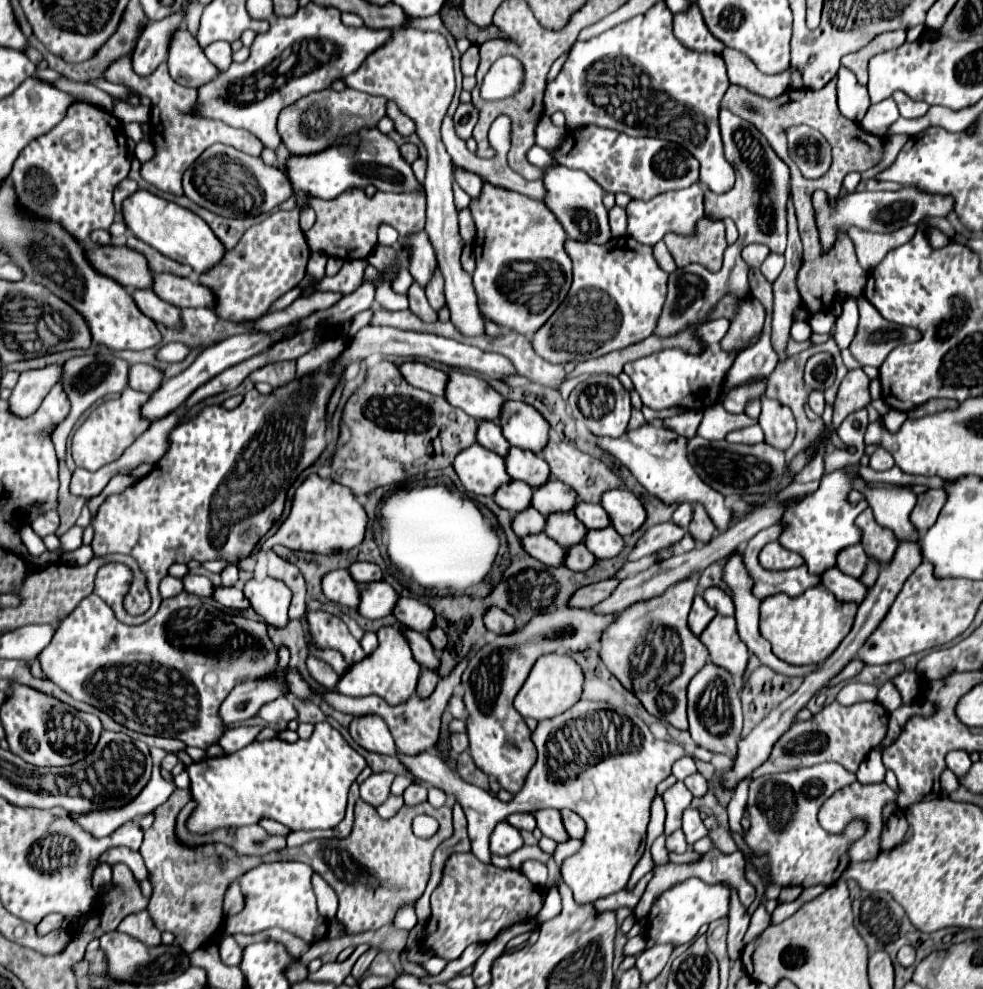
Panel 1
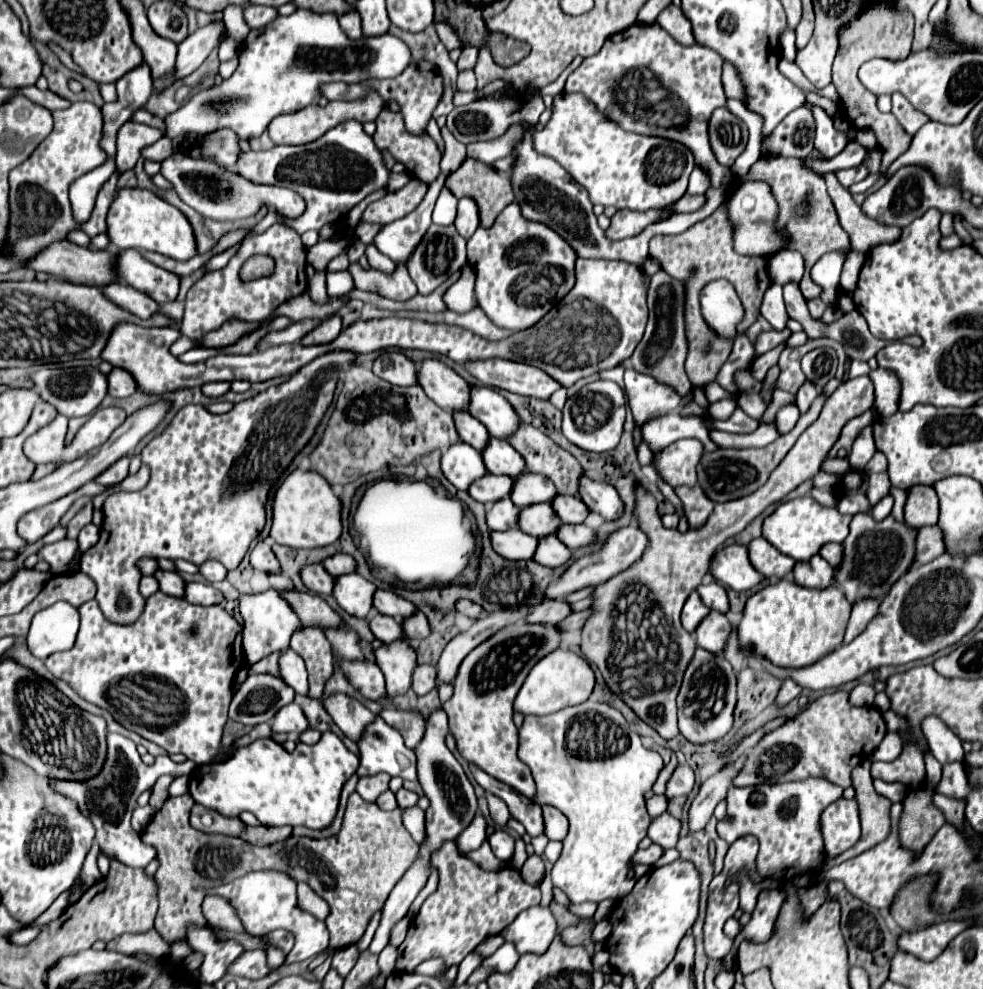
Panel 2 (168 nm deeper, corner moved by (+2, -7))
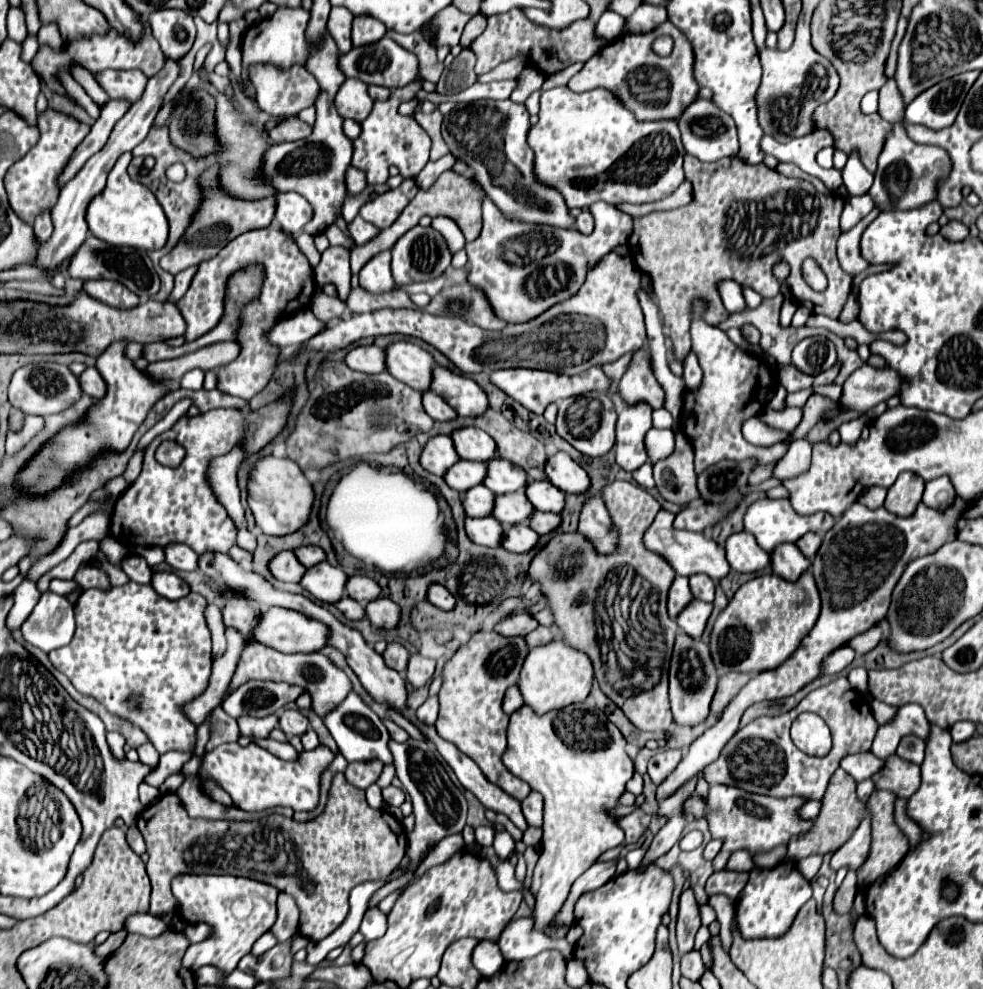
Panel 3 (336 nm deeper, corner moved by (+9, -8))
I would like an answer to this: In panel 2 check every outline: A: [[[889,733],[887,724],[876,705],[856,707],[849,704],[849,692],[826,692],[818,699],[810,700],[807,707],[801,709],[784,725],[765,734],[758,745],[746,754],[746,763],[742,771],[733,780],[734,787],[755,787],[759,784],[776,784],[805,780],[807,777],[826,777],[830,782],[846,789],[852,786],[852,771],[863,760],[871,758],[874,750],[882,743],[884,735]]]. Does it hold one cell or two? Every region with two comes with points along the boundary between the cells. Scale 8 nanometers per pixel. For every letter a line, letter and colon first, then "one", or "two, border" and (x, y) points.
A: one

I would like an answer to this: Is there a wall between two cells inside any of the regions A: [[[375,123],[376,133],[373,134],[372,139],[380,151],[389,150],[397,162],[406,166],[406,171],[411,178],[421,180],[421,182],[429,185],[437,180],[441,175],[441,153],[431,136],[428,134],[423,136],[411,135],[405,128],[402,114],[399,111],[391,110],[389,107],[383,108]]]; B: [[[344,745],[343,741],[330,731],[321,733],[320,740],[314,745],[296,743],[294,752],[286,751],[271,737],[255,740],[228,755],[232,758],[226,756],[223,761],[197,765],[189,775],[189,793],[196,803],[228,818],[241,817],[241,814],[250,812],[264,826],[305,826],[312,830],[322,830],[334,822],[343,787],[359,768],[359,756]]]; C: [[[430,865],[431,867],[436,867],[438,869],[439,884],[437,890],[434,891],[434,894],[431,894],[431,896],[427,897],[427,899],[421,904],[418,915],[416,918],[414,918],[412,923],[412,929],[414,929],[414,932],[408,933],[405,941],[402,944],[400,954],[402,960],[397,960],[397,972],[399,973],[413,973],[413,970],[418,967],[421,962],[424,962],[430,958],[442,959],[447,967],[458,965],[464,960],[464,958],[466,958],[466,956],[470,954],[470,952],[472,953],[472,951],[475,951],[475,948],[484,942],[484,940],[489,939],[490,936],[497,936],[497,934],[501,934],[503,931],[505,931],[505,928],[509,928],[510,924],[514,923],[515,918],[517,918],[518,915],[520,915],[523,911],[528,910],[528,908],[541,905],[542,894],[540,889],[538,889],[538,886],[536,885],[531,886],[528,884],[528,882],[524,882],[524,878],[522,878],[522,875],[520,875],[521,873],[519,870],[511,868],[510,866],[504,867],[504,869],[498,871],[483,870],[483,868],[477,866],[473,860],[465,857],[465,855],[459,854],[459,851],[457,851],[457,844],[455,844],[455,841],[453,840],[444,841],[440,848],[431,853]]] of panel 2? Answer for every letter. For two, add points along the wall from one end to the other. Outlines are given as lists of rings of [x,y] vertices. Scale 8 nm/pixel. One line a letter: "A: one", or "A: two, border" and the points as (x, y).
A: one
B: one
C: one

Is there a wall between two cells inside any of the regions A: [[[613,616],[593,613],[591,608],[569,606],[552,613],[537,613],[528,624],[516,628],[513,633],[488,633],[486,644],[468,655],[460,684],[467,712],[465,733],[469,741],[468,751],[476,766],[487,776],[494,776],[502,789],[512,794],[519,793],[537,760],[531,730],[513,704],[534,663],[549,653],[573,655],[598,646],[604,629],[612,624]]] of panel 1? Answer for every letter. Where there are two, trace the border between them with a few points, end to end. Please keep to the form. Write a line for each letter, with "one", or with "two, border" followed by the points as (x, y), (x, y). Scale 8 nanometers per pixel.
A: one

